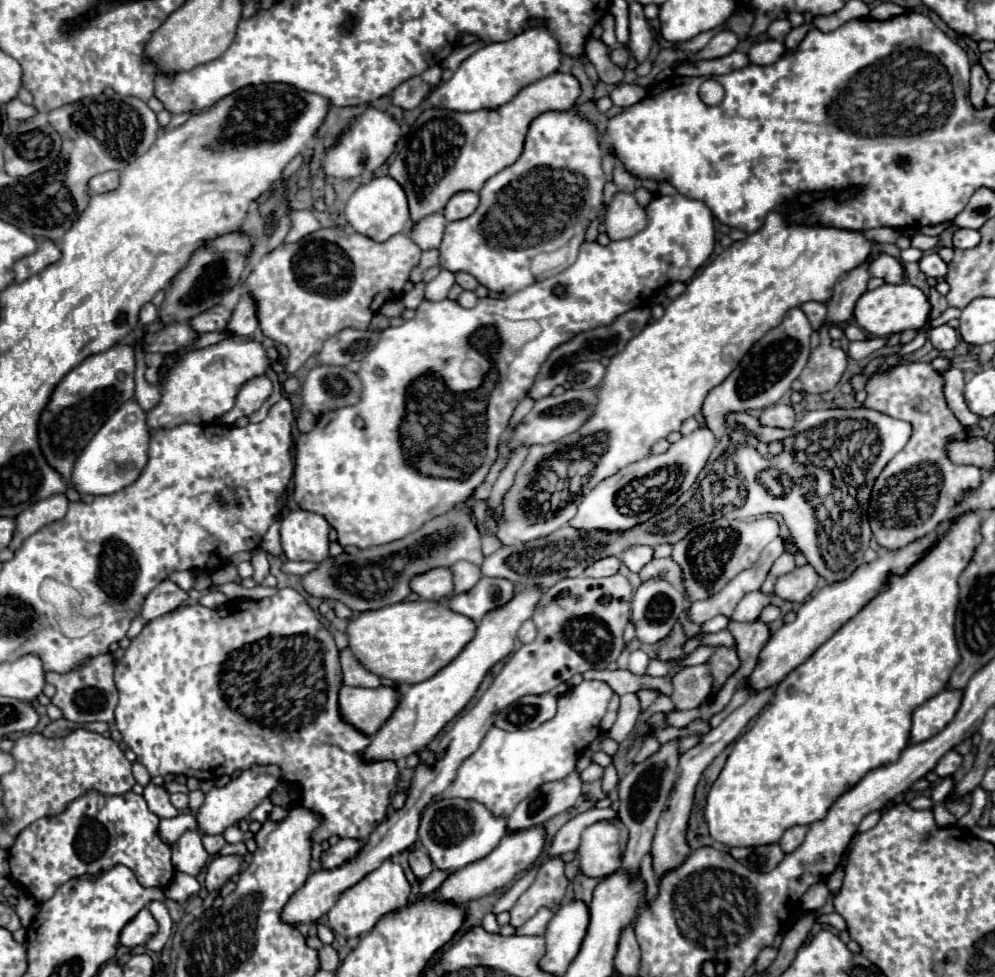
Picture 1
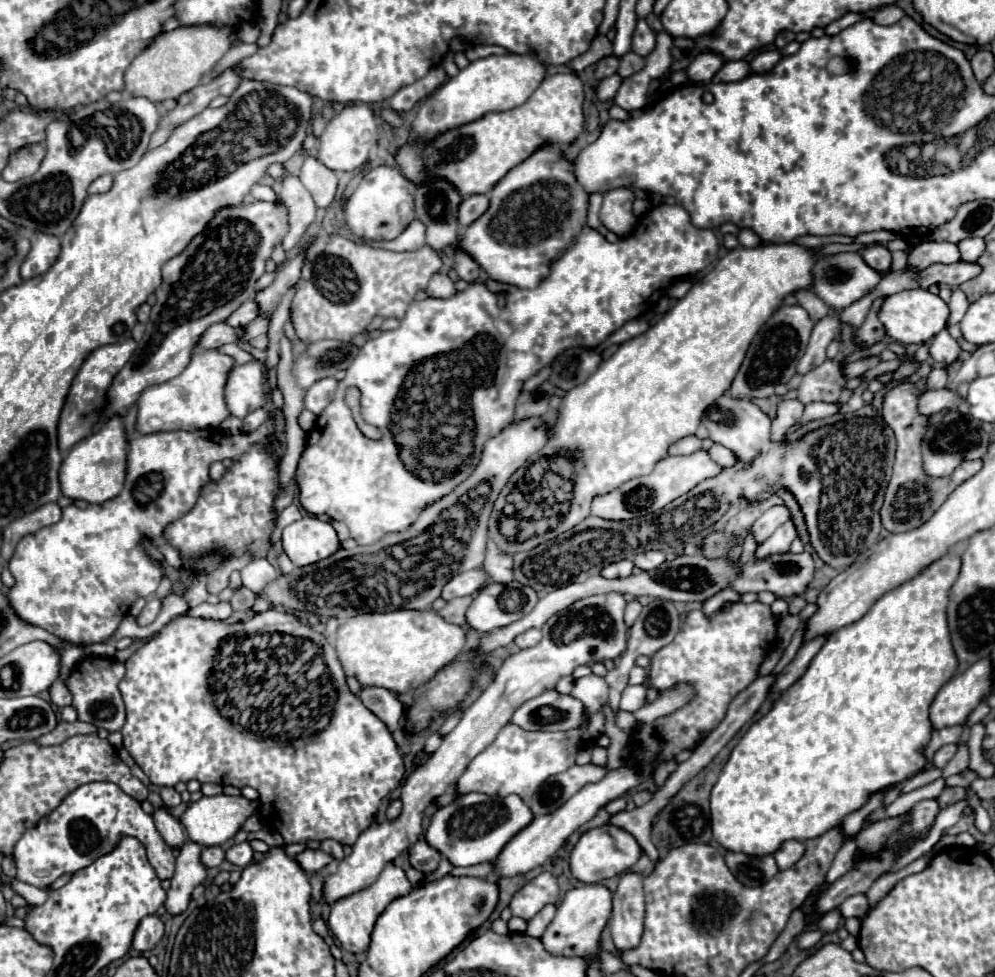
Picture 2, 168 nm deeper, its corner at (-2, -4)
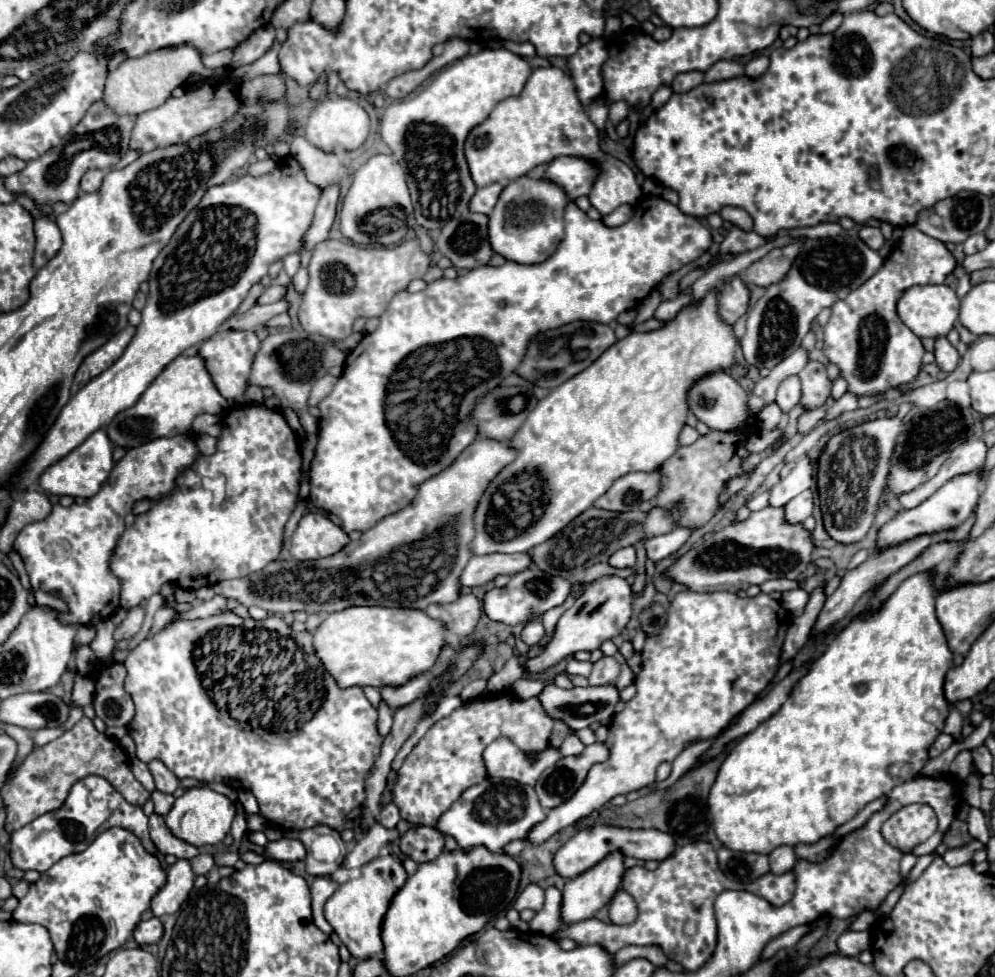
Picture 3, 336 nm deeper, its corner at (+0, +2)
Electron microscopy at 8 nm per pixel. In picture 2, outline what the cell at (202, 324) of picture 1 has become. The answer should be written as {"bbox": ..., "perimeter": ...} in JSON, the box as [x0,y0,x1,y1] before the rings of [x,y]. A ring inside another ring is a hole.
{"bbox":[224,301,258,327],"perimeter":[[[246,301],[242,303],[224,323],[230,325],[230,327],[240,327],[240,325],[246,325],[250,323],[252,319],[258,317],[258,311],[254,311],[254,301]]]}

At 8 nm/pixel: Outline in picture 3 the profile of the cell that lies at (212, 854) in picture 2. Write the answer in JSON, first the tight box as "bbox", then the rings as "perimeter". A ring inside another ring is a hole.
{"bbox":[190,853,214,875],"perimeter":[[[200,853],[198,857],[194,857],[194,859],[190,861],[190,865],[192,865],[194,875],[208,875],[208,871],[214,867],[214,861],[212,861],[212,855]]]}

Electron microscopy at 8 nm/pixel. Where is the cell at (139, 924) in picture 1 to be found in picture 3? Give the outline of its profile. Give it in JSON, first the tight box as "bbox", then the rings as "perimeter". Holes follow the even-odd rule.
{"bbox":[134,917,164,945],"perimeter":[[[150,917],[146,921],[140,921],[134,929],[134,941],[138,945],[154,945],[162,939],[162,935],[164,935],[164,927],[158,917]]]}

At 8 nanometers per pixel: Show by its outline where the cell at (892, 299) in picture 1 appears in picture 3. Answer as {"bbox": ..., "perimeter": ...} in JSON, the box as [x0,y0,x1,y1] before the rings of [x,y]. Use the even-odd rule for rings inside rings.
{"bbox":[898,285,960,337],"perimeter":[[[916,285],[904,293],[898,301],[898,315],[900,319],[912,329],[918,337],[946,337],[958,319],[960,299],[956,291],[948,285]]]}

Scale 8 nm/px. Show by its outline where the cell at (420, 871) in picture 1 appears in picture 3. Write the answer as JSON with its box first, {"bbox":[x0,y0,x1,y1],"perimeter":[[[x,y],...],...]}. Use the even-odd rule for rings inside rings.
{"bbox":[400,827,444,863],"perimeter":[[[410,827],[400,837],[400,851],[416,863],[432,861],[444,851],[444,835],[436,827]]]}

